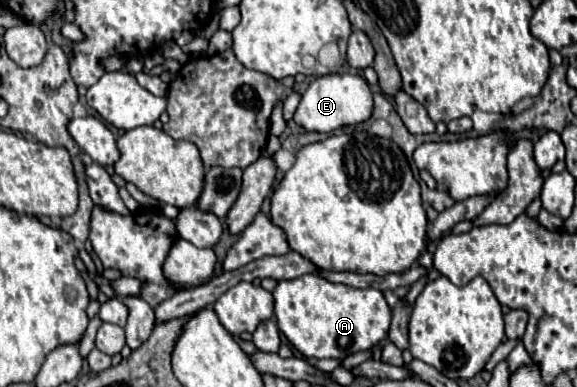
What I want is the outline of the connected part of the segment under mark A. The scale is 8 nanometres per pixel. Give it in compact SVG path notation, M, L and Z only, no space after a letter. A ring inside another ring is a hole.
M301 275L297 279L279 281L273 291L273 299L281 333L301 355L309 359L345 359L357 351L371 349L387 337L391 323L391 309L379 289L355 289L331 283L317 275Z

